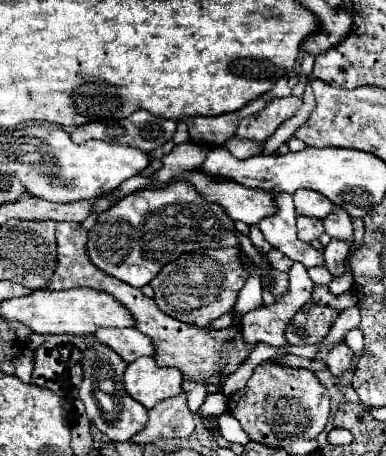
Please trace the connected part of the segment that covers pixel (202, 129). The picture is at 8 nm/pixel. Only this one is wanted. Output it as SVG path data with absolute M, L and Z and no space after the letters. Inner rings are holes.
M282 76L274 88L264 94L262 98L256 98L252 100L250 104L246 104L244 108L236 110L236 112L230 112L230 114L220 114L220 116L194 116L194 118L188 118L186 124L188 124L188 132L190 132L190 140L196 142L196 144L210 144L210 146L222 146L228 138L234 136L236 132L236 126L238 122L244 118L244 116L250 116L258 110L262 110L266 106L268 100L276 98L276 96L290 96L290 86L288 86L288 76Z

